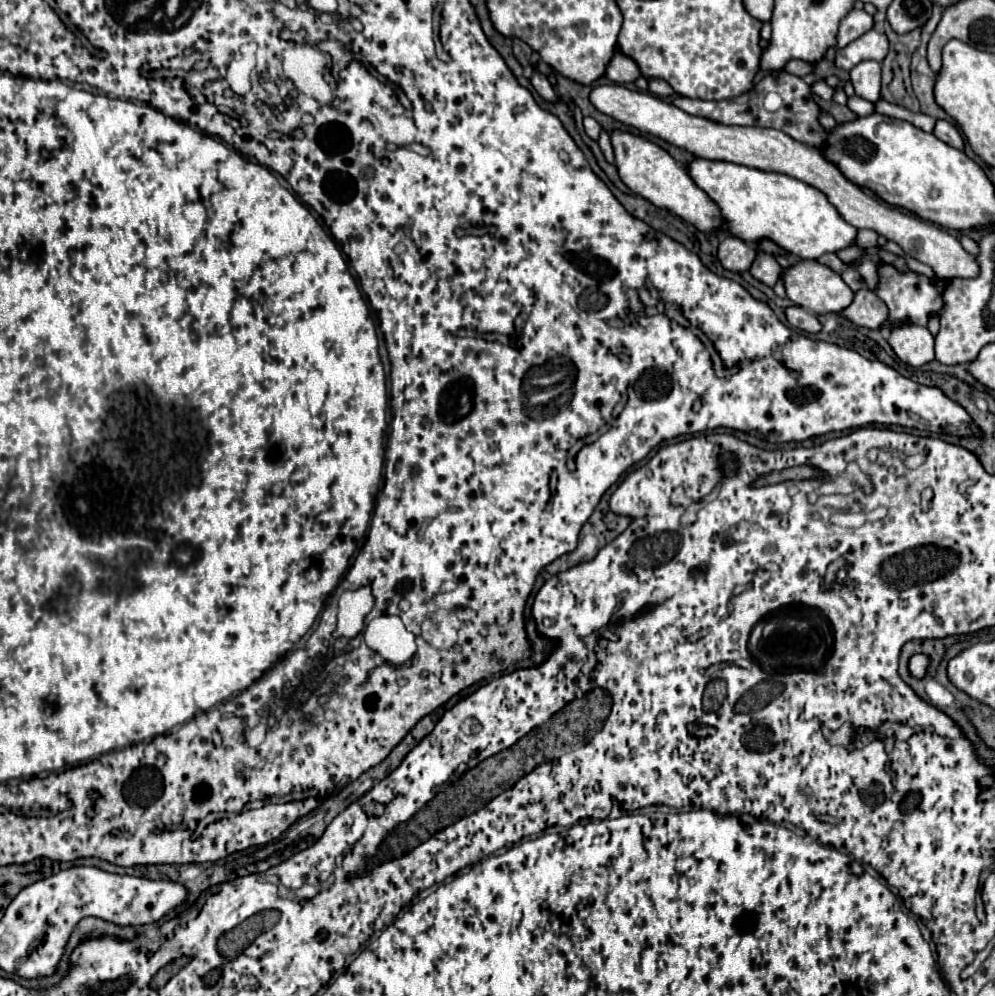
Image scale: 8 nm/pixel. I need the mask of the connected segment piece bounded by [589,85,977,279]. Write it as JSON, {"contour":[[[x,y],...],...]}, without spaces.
{"contour":[[[599,85],[589,93],[589,101],[595,105],[597,111],[639,129],[641,133],[655,135],[671,145],[677,145],[681,149],[687,149],[695,157],[709,159],[709,161],[729,161],[761,171],[775,171],[791,175],[807,185],[817,187],[827,195],[827,199],[837,207],[837,211],[843,215],[843,219],[857,229],[867,227],[877,231],[879,235],[887,237],[889,241],[897,243],[907,255],[913,259],[929,265],[939,279],[949,277],[977,277],[977,263],[973,261],[973,255],[967,253],[961,243],[949,235],[947,231],[939,229],[937,225],[919,219],[917,215],[903,213],[899,209],[887,207],[885,203],[871,199],[861,191],[861,187],[849,183],[829,161],[821,157],[821,153],[815,147],[807,147],[799,141],[793,141],[789,135],[767,129],[767,127],[739,127],[739,125],[723,125],[715,123],[705,117],[689,115],[675,105],[661,101],[659,97],[653,97],[651,93],[643,91],[631,91],[623,85]]]}

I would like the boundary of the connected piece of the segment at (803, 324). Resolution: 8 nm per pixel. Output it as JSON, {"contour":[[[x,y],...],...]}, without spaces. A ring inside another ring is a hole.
{"contour":[[[791,305],[791,307],[785,309],[785,315],[787,315],[787,321],[789,321],[791,327],[803,329],[803,331],[807,331],[807,333],[819,333],[819,331],[821,331],[819,319],[817,319],[811,311],[807,311],[807,309],[803,309],[803,307]]]}

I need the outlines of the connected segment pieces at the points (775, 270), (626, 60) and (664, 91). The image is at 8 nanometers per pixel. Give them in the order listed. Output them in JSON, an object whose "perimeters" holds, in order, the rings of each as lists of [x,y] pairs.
{"perimeters":[[[[763,253],[763,255],[757,255],[757,259],[753,261],[753,265],[751,265],[751,275],[753,275],[757,281],[773,287],[773,285],[777,283],[779,275],[781,275],[781,267],[779,267],[779,263],[777,263],[777,259],[775,259],[773,255]]],[[[615,51],[611,61],[607,63],[605,69],[605,77],[613,83],[633,83],[639,77],[639,67],[635,65],[635,61],[627,55],[623,55],[621,51]]],[[[649,79],[649,91],[653,95],[659,95],[659,97],[669,97],[669,95],[675,93],[671,89],[671,85],[667,81],[663,81],[663,79]]]]}

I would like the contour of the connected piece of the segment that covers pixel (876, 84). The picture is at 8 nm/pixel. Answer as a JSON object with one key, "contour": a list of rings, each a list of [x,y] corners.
{"contour":[[[861,61],[851,69],[851,83],[855,89],[855,95],[859,95],[865,101],[875,103],[879,99],[881,91],[881,63],[877,61]]]}

